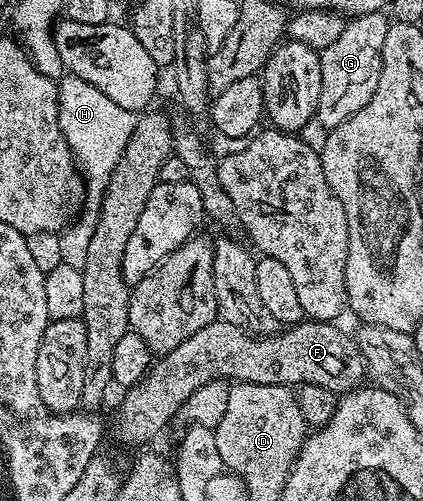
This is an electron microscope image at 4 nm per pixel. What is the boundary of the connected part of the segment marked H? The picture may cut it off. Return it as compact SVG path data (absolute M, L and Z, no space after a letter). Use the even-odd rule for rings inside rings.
M73 76L61 77L58 89L60 131L66 144L72 149L72 156L78 163L81 175L86 179L87 206L87 209L59 235L60 256L63 265L80 269L85 266L87 248L90 248L90 236L96 227L96 215L100 209L100 201L104 199L106 184L122 152L126 152L126 144L136 127L137 115L119 104L114 104L114 101L97 87ZM89 208L92 210L88 210Z

